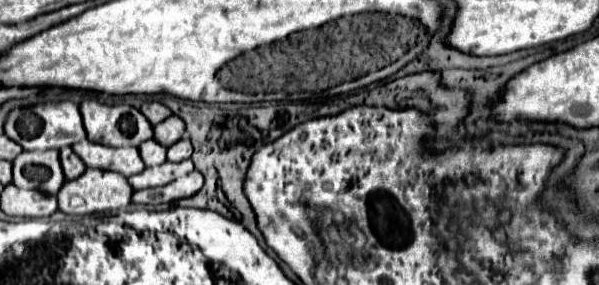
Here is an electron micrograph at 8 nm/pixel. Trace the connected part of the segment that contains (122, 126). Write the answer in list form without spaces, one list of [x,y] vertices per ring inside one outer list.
[[[84,101],[80,113],[90,141],[112,147],[138,147],[142,141],[152,139],[152,125],[130,105],[108,107],[98,101]]]

